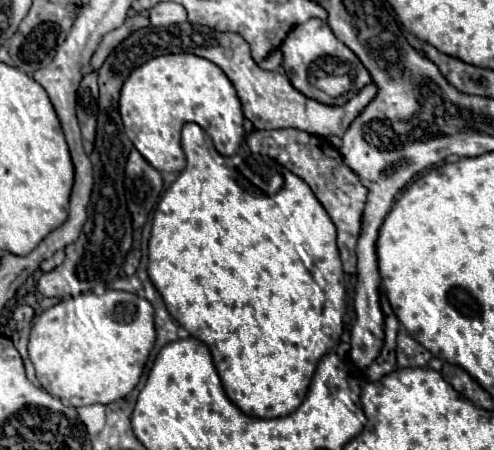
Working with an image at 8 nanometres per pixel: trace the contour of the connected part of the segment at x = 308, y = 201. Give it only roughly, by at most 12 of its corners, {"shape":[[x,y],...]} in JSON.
{"shape":[[196,123],[150,281],[230,401],[284,417],[338,345],[336,227]]}

